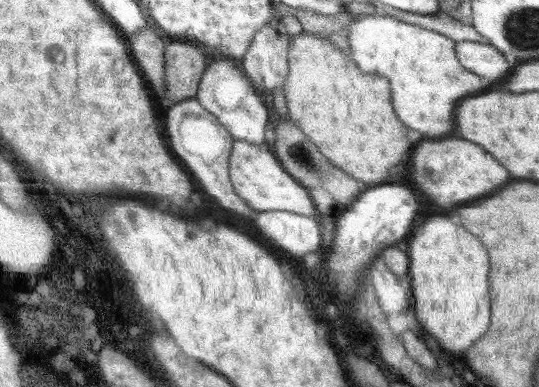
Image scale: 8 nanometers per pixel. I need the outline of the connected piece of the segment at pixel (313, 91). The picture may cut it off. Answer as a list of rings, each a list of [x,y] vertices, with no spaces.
[[[302,31],[291,35],[288,49],[288,78],[283,82],[288,116],[317,146],[317,149],[340,170],[364,184],[382,184],[388,178],[388,169],[400,164],[412,146],[408,128],[394,114],[391,82],[378,74],[364,74],[354,62],[330,39]]]

